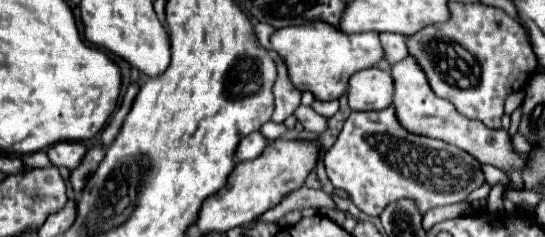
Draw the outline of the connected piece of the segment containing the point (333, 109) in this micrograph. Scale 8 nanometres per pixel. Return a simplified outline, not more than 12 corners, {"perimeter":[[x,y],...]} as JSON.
{"perimeter":[[316,100],[311,107],[319,114],[332,117],[340,108],[338,100]]}

